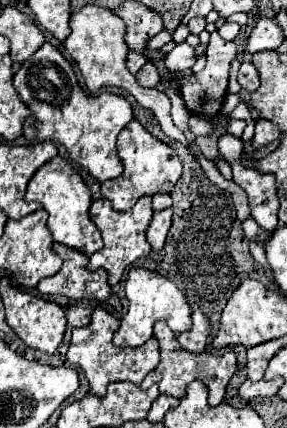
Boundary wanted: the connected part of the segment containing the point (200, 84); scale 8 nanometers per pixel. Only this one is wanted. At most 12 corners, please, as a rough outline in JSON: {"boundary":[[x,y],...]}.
{"boundary":[[210,33],[206,67],[185,76],[192,113],[212,117],[224,101],[236,43]]}

